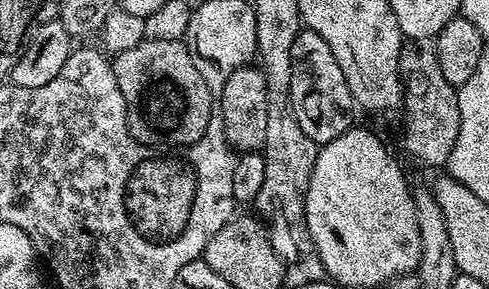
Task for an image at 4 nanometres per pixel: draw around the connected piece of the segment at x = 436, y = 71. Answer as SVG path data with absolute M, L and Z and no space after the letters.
M413 42L401 50L401 78L405 90L405 148L421 164L444 169L449 155L461 133L458 89L454 88L439 66L439 58L432 47Z

